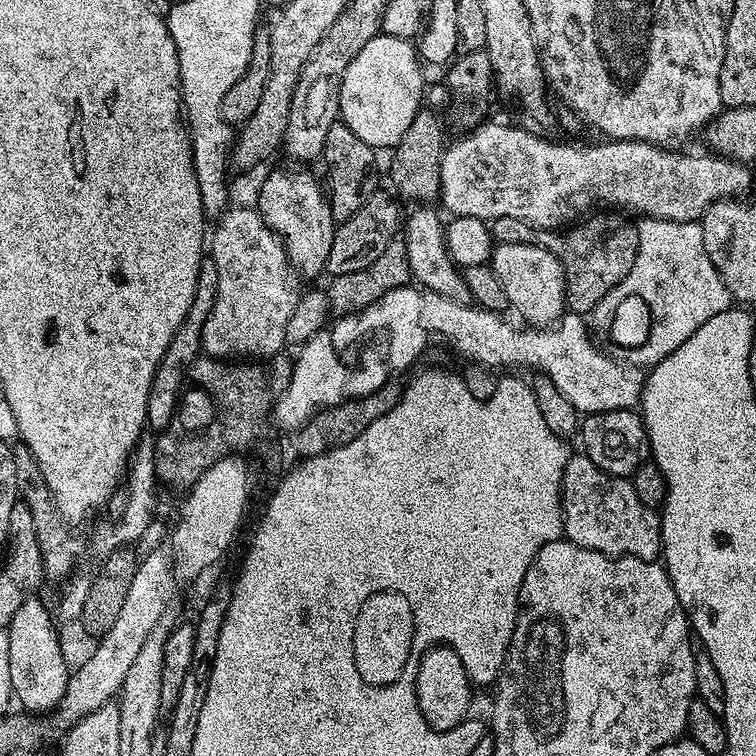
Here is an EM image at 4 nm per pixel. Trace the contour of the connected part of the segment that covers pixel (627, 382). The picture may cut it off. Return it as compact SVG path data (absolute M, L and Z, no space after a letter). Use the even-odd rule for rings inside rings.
M428 291L428 304L424 304L424 320L432 324L432 328L440 328L437 337L441 341L448 340L448 344L460 356L473 360L476 364L485 364L488 368L500 368L503 364L517 364L520 368L536 368L537 373L546 375L562 394L574 406L577 413L591 414L593 412L609 412L610 410L635 409L640 402L640 396L644 392L645 373L635 364L621 362L619 359L611 360L603 356L598 349L592 345L588 332L579 315L565 314L555 324L547 326L520 326L515 328L512 324L504 321L505 317L498 312L491 312L479 306L460 304L448 297Z

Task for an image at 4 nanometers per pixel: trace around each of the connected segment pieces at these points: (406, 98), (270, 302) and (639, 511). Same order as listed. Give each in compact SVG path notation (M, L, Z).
M381 34L370 38L354 54L354 62L346 66L340 91L340 120L371 148L391 150L410 130L410 122L414 122L414 114L420 112L425 100L422 60L413 41Z
M229 207L219 217L220 225L210 236L210 259L218 266L218 294L214 306L206 318L206 326L200 335L200 343L207 355L217 358L272 358L280 347L285 347L286 322L290 319L302 293L298 275L284 249L279 236L272 232L264 217L255 207Z
M583 454L569 455L564 471L564 487L562 489L562 507L564 510L563 535L572 544L582 546L586 550L594 550L607 556L633 556L639 560L656 560L661 555L660 518L657 509L648 508L638 494L634 494L631 479L623 476L606 474L590 458Z

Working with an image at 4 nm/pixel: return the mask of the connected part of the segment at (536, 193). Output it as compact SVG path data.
M481 123L473 127L469 136L456 140L444 149L444 157L440 163L440 195L439 203L444 203L444 208L452 216L469 216L489 222L515 222L528 224L534 230L560 230L571 226L581 218L595 213L597 210L623 210L625 213L637 212L637 217L649 220L669 220L670 222L699 221L705 210L719 200L734 200L747 197L752 188L752 172L747 163L739 160L729 160L723 156L707 154L708 156L691 156L688 150L667 150L655 148L653 144L638 142L637 140L608 140L604 144L588 144L579 148L576 144L555 144L552 140L543 140L543 135L527 132L523 126L512 124L487 124Z

